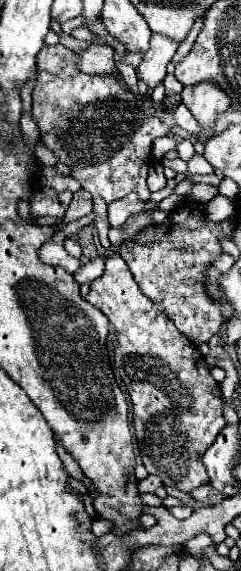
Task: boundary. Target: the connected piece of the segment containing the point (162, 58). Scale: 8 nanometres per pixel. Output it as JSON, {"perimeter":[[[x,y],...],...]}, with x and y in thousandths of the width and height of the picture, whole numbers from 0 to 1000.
{"perimeter":[[[635,58],[627,65],[627,86],[610,89],[602,103],[568,117],[568,135],[602,145],[610,159],[627,163],[660,145],[676,145],[693,131],[693,114],[710,110],[710,100],[734,89],[734,75],[693,68],[685,61]]]}

